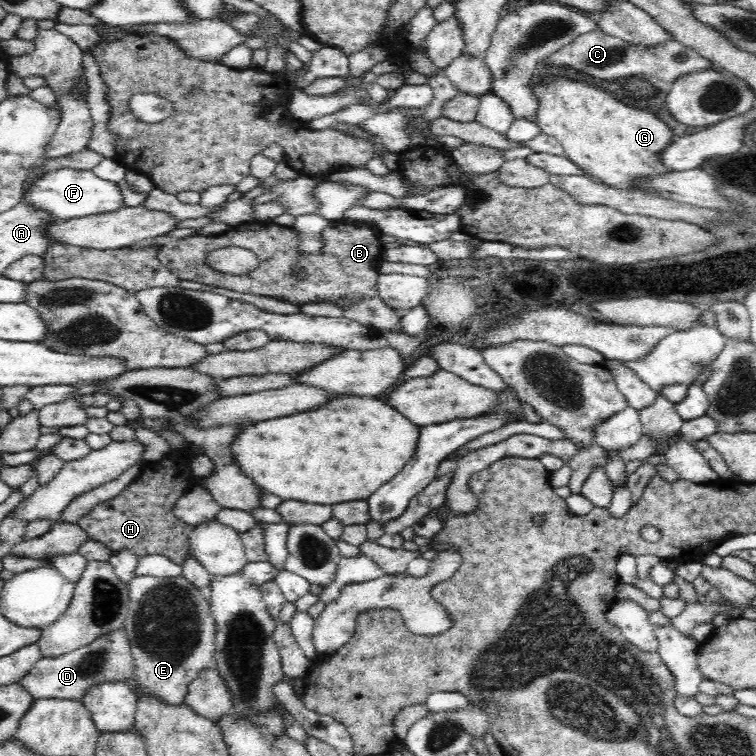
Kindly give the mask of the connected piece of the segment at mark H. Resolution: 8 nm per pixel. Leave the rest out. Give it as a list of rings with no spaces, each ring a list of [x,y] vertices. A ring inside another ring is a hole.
[[[202,447],[170,451],[161,461],[152,461],[151,470],[141,472],[118,496],[105,500],[77,521],[92,540],[104,543],[112,553],[131,550],[138,558],[149,554],[167,556],[181,565],[191,556],[189,536],[195,526],[186,524],[173,514],[176,501],[194,486],[197,479],[190,469],[190,459],[204,454]]]

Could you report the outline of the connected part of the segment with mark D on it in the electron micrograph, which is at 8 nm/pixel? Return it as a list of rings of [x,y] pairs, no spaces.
[[[119,628],[115,631],[103,634],[100,638],[86,646],[67,652],[62,656],[52,658],[42,657],[32,670],[24,674],[22,680],[17,684],[24,686],[24,689],[35,698],[59,698],[60,700],[82,700],[88,688],[100,684],[100,682],[112,682],[112,680],[127,682],[130,676],[135,673],[134,655],[131,651],[131,644],[126,629]]]

